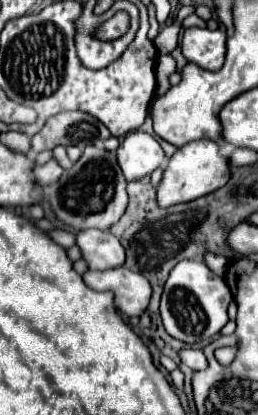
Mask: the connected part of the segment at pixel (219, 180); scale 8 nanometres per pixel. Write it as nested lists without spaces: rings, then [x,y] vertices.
[[[198,140],[182,146],[176,150],[176,154],[170,158],[168,166],[164,168],[162,180],[158,184],[156,200],[160,208],[170,208],[174,204],[184,204],[188,200],[196,200],[200,196],[206,196],[218,188],[222,188],[230,178],[228,172],[228,158],[220,152],[220,144],[212,140]]]

